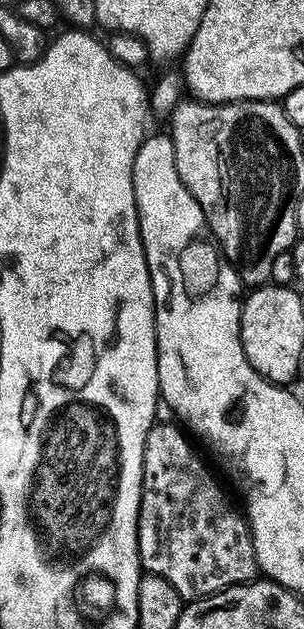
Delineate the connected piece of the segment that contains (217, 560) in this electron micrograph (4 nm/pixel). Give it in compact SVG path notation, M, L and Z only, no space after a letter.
M155 422L148 433L146 444L144 445L142 496L140 497L140 509L138 510L138 562L143 572L156 577L164 577L164 581L168 581L176 589L176 593L182 595L183 600L189 601L200 599L204 595L215 595L216 592L223 591L229 587L235 587L238 583L251 582L259 574L259 570L256 553L254 552L254 542L250 536L250 525L246 522L245 514L239 508L238 511L234 508L233 501L226 496L225 489L218 484L217 477L210 472L209 465L198 456L197 449L190 444L191 436L177 422L174 423Z

